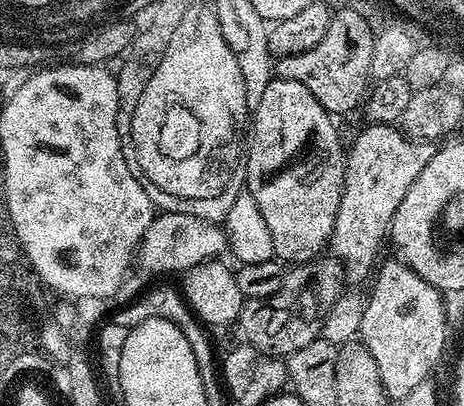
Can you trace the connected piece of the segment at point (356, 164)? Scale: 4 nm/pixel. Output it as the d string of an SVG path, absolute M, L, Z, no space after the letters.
M369 124L366 127L354 140L353 147L350 145L347 150L345 187L328 244L332 257L343 264L344 277L348 281L350 278L353 284L361 284L365 277L370 277L378 261L377 253L384 242L386 245L395 208L403 204L407 188L411 188L419 172L427 168L427 160L431 160L435 149L434 143L416 141L393 124Z

